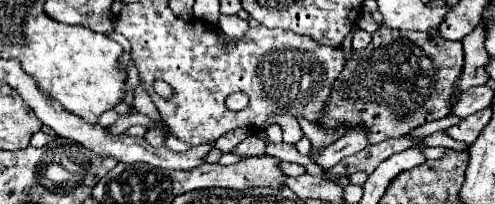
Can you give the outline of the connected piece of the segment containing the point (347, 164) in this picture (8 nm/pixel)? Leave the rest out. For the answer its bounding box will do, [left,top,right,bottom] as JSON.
[327,138,419,176]

